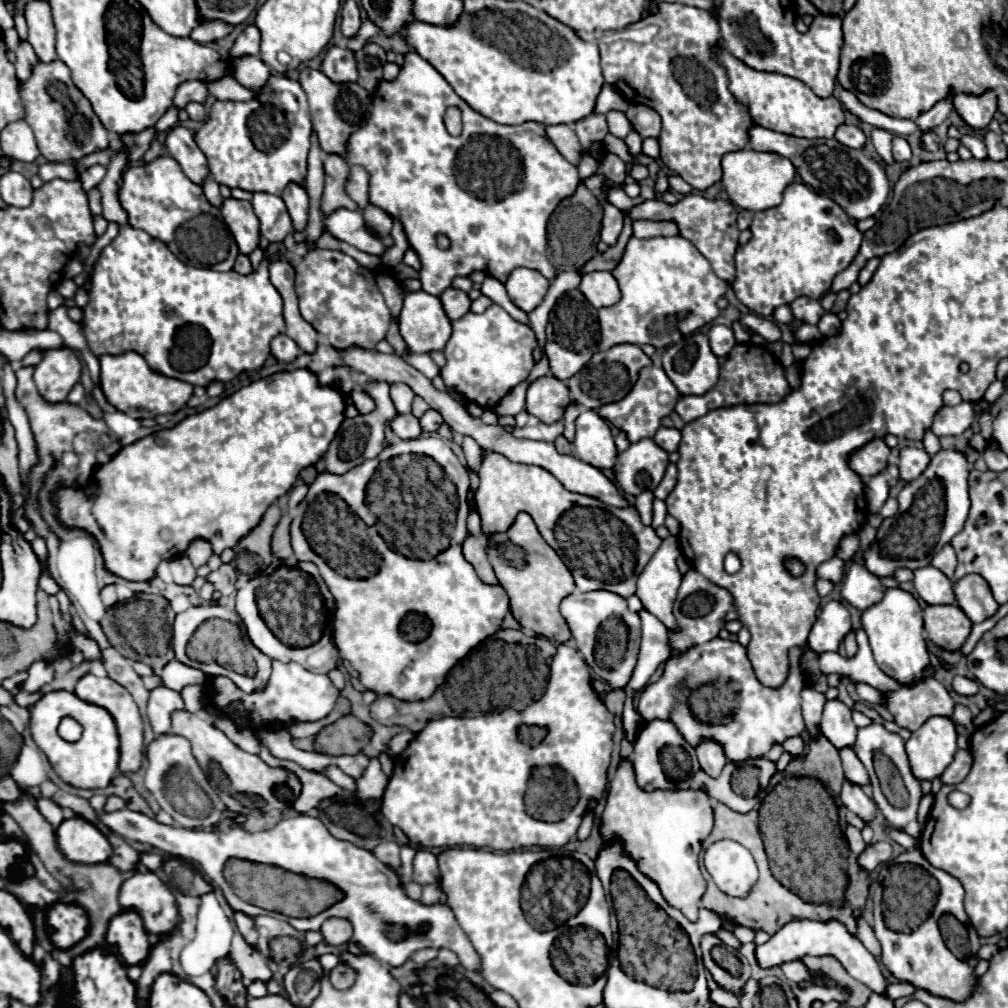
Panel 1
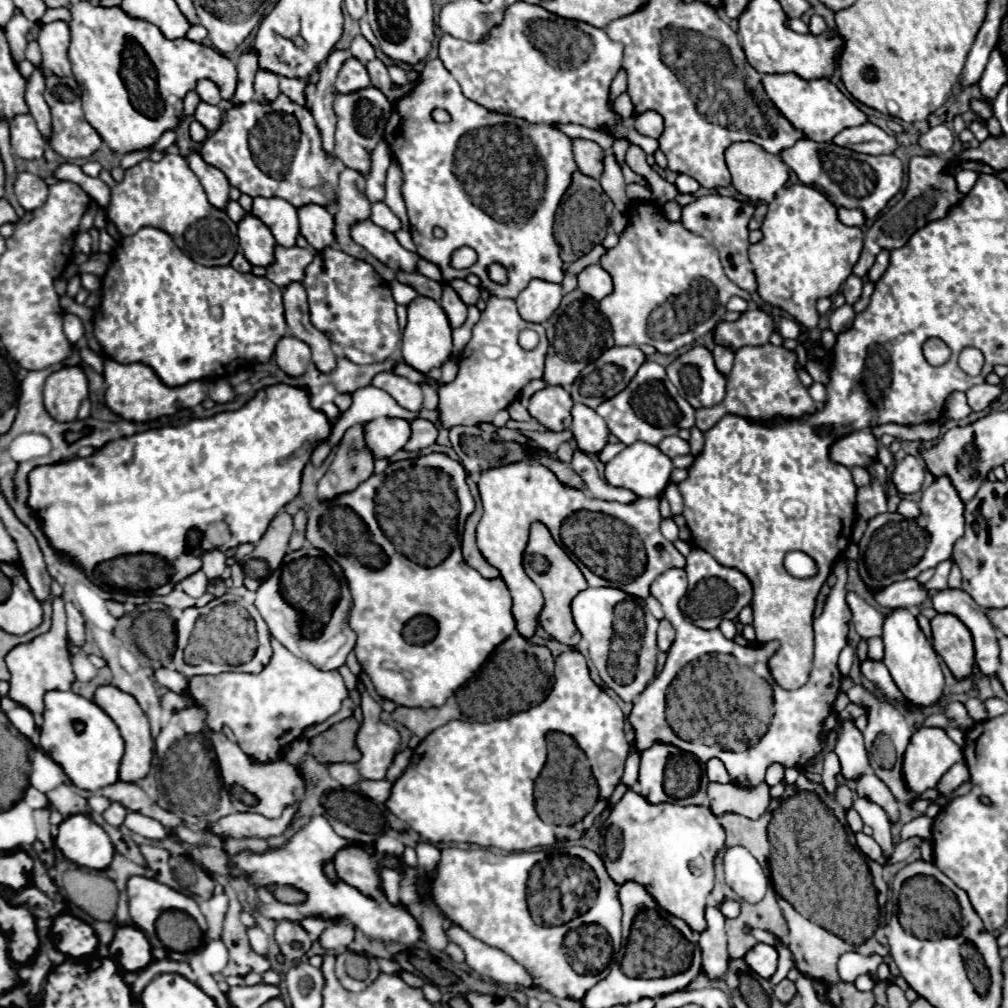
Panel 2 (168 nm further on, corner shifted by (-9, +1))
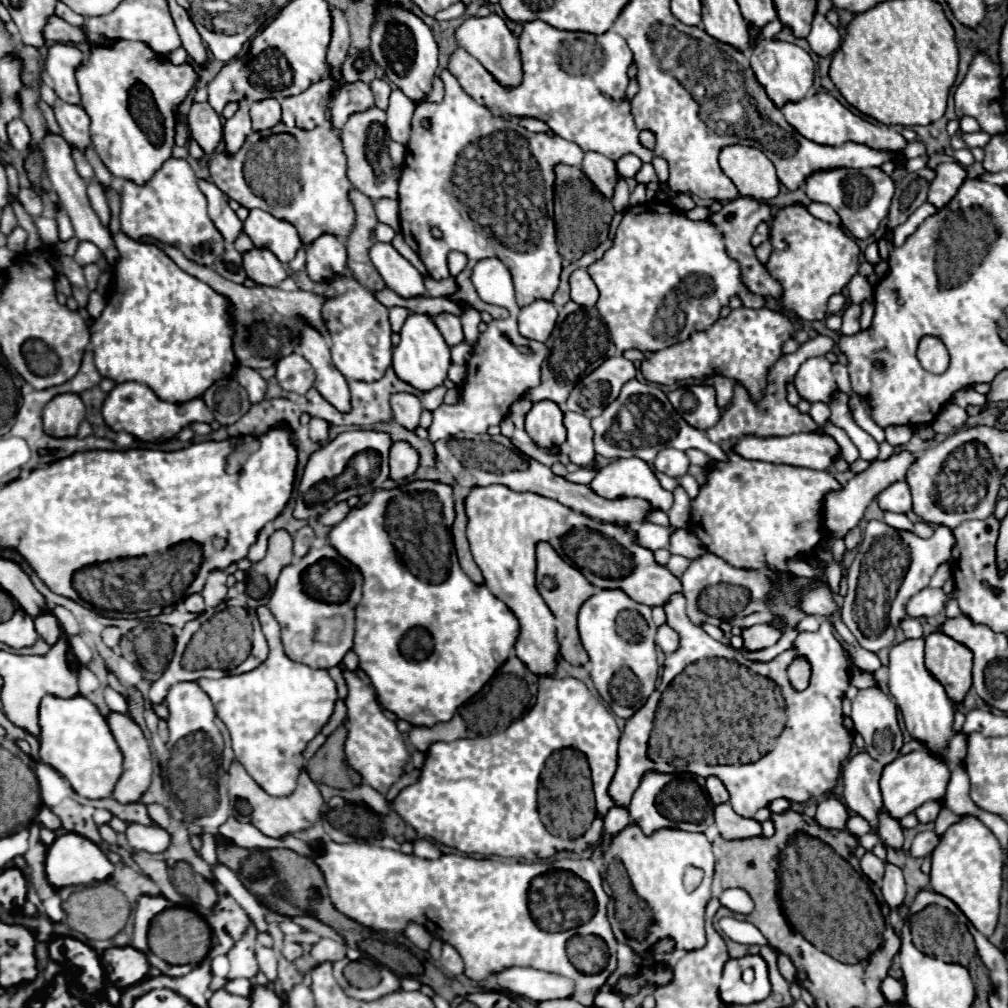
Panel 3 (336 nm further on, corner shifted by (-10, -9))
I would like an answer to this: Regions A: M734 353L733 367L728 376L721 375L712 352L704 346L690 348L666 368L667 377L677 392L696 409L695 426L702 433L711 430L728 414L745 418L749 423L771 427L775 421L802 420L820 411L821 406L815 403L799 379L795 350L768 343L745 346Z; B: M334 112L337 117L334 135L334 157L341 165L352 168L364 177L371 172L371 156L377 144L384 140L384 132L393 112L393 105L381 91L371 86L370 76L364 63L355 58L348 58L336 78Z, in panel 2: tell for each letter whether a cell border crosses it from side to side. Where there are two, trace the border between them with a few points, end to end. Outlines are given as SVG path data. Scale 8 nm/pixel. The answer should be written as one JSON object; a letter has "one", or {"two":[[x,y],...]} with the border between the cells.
{"A":{"two":[[726,376],[725,393],[722,399],[710,407],[698,407],[696,409]]},"B":{"two":[[370,86],[350,93],[336,93]]}}

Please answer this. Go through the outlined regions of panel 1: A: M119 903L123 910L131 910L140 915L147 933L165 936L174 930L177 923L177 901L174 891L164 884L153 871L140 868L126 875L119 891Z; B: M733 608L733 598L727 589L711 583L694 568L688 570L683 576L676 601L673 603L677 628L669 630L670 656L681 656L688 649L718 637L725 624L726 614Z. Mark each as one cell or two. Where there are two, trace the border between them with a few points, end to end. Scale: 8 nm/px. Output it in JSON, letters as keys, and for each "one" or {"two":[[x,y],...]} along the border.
{"A":"one","B":"one"}

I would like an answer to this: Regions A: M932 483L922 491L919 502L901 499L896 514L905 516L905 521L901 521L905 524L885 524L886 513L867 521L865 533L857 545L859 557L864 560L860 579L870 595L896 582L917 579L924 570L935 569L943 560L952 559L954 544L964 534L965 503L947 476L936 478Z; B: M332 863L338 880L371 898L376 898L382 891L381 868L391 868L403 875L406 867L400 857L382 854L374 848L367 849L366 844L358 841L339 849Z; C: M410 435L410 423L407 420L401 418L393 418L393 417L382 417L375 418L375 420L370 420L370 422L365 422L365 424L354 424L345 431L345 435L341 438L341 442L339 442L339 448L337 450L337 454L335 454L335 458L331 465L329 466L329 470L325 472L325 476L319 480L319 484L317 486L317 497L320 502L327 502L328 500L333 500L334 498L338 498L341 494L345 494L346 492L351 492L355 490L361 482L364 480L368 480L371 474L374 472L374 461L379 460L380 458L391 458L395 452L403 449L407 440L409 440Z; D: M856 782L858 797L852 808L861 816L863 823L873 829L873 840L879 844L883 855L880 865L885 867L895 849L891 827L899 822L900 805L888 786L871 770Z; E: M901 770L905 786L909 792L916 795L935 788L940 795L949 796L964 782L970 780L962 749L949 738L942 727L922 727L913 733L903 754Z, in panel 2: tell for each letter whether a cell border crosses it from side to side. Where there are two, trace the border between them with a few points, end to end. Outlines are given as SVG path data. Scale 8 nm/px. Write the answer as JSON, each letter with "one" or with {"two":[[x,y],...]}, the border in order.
{"A":{"two":[[918,502],[919,515],[905,520]]},"B":"one","C":{"two":[[362,425],[362,445],[374,460]]},"D":{"two":[[858,797],[864,797],[873,801],[885,813],[891,825]]},"E":{"two":[[963,761],[957,761],[938,780],[935,787]]}}

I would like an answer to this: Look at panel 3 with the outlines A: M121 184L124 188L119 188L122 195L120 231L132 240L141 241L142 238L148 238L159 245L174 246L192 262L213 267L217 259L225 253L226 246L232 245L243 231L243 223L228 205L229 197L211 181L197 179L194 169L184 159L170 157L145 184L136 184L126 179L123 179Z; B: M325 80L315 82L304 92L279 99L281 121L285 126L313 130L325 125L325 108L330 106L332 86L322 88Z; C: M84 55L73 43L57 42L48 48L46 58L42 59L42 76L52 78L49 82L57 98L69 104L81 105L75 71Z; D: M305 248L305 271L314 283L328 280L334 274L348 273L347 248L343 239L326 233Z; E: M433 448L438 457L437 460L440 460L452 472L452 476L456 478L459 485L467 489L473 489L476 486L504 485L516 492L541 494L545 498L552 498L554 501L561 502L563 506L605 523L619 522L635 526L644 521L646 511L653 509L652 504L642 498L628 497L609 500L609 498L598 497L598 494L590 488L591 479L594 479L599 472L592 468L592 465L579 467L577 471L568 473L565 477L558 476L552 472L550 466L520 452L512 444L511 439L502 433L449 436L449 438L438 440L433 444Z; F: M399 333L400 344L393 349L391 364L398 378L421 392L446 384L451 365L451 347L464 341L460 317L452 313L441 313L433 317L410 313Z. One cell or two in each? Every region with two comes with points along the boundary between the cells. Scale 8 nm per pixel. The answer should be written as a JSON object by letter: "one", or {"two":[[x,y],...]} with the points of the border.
{"A":{"two":[[197,179],[197,186],[206,198],[207,215],[227,244]]},"B":"one","C":"one","D":"one","E":{"two":[[565,477],[571,481],[589,485]]},"F":{"two":[[433,317],[433,323],[445,343],[450,347]]}}

